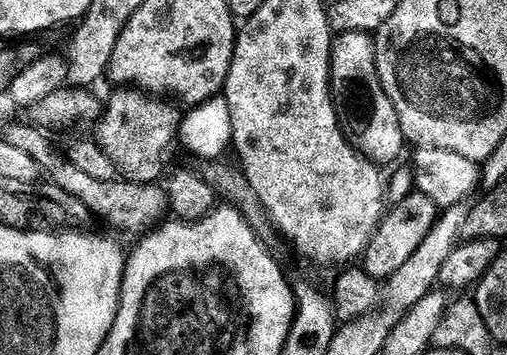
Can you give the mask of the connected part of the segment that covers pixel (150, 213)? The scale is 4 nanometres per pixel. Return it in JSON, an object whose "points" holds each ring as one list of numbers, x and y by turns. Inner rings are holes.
{"points":[[22,123,22,145,17,145,16,148,30,155,42,168,48,170,49,174,51,171,51,184,80,199,97,220,104,219,118,229,134,231,150,223,157,224,156,221,171,210,170,196,165,186,158,183,132,184,121,179,94,179,70,163,65,152,60,149,57,151,49,139,51,138,41,129,30,123]]}

